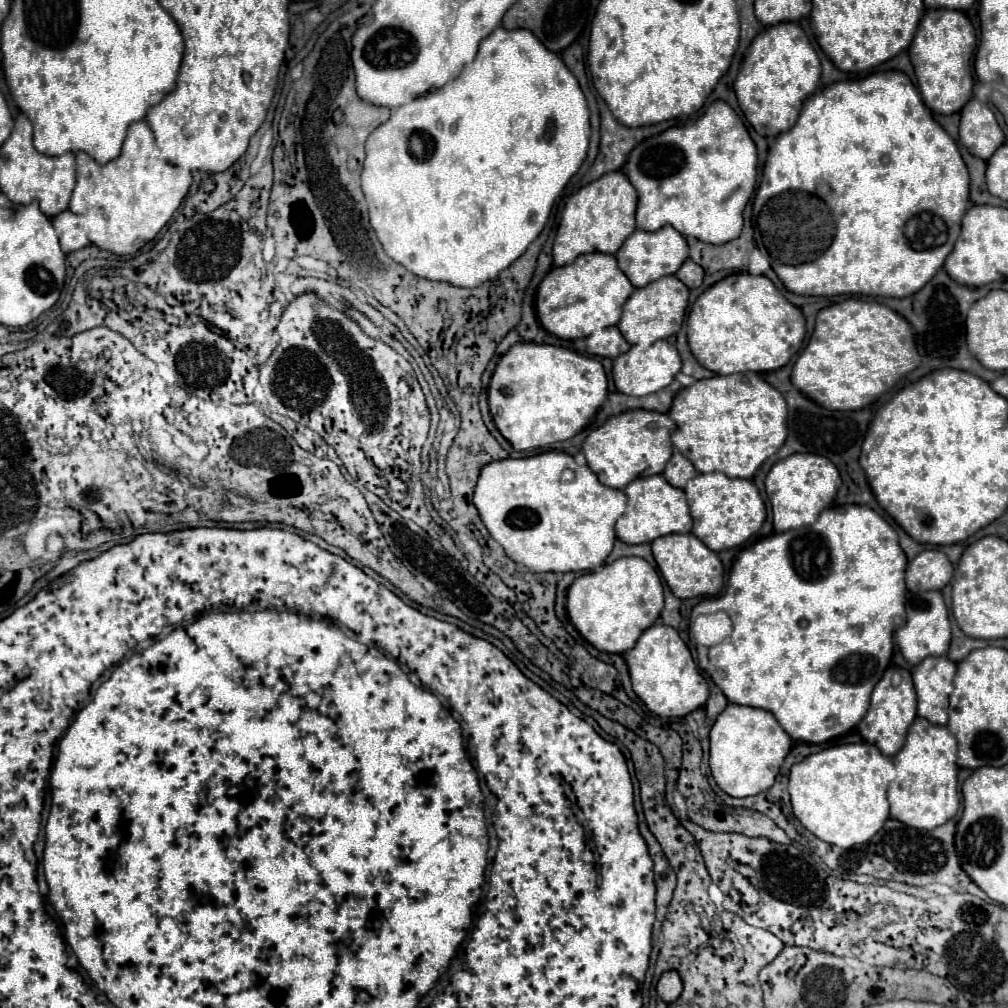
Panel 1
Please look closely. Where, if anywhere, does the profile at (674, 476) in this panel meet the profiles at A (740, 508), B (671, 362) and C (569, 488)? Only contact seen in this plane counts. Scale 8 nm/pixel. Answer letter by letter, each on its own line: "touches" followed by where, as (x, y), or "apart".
A: touches (690, 479)
B: apart
C: apart

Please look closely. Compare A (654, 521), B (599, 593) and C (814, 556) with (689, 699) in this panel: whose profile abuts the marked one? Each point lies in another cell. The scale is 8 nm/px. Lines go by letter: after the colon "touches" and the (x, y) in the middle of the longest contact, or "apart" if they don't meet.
A: apart
B: touches (640, 635)
C: touches (698, 665)

